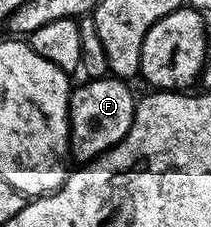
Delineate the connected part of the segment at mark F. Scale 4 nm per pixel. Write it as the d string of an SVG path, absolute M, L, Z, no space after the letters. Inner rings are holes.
M108 77L87 79L71 92L69 121L71 122L70 158L76 164L86 165L115 147L129 133L135 116L137 95L131 92L130 82Z

